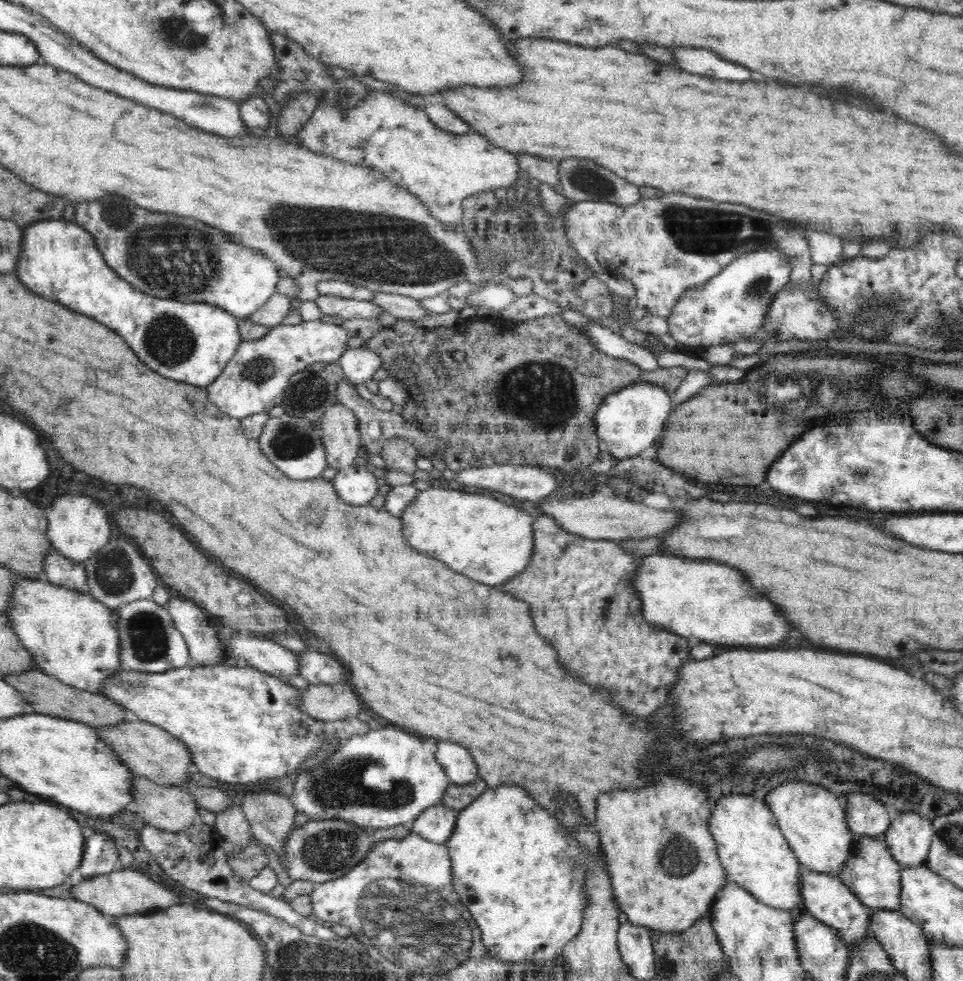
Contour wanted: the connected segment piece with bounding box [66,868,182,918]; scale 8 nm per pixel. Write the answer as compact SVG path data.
M132 868L114 869L108 874L99 874L93 877L82 880L82 884L67 885L68 890L66 892L70 894L71 898L90 904L102 914L110 915L114 918L124 915L135 915L136 913L150 913L160 909L164 910L172 905L182 904L180 897L176 896L176 894L153 882L142 872Z

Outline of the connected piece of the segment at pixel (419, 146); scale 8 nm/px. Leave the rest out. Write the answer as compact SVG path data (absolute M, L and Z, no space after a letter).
M368 89L369 93L344 114L336 107L330 107L330 102L319 103L308 122L297 132L302 144L312 152L328 155L352 165L372 167L384 173L386 179L398 183L400 187L418 196L432 216L442 221L446 227L452 226L456 231L460 231L463 217L462 201L467 196L482 191L494 192L499 188L507 190L517 180L520 166L514 153L492 145L486 137L474 130L455 135L440 129L430 121L424 108L406 103L396 93Z

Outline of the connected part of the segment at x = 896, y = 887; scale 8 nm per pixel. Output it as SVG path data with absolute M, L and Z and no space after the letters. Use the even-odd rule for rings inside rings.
M860 835L854 842L852 859L848 859L839 874L839 880L852 891L860 902L870 909L899 910L900 890L902 890L901 866L890 854L884 840Z

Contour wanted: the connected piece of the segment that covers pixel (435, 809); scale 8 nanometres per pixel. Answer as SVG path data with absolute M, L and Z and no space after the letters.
M439 804L424 810L419 818L414 820L410 829L412 833L423 836L426 840L438 844L445 844L456 828L458 812Z

